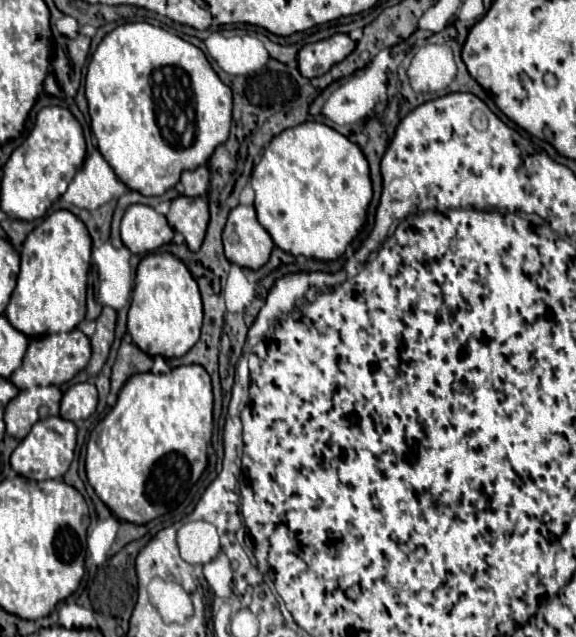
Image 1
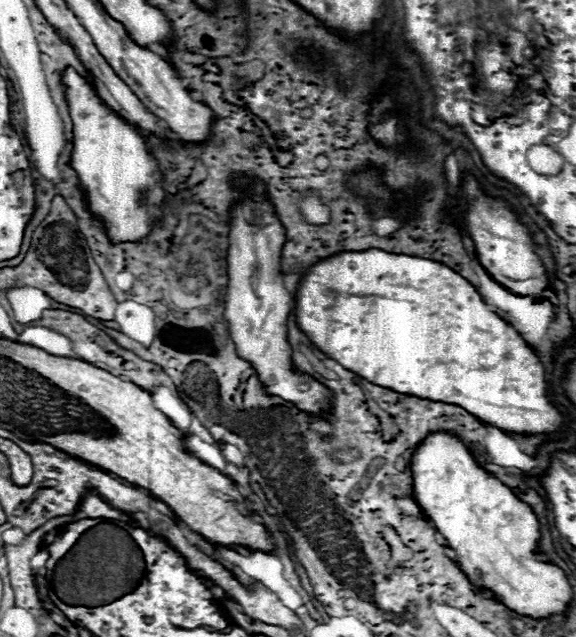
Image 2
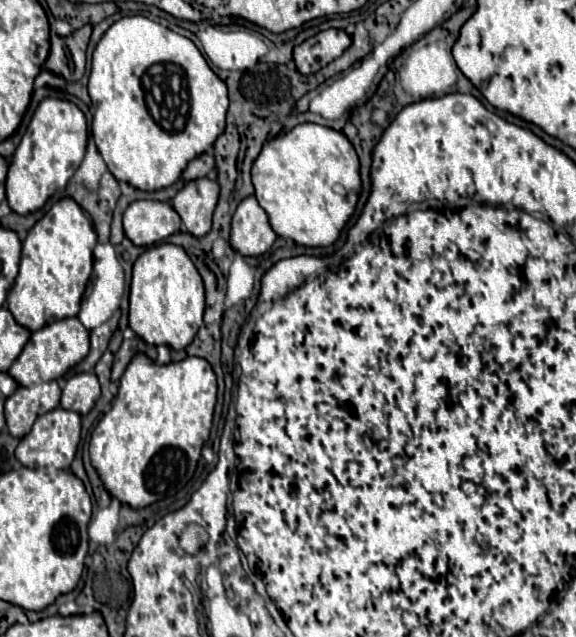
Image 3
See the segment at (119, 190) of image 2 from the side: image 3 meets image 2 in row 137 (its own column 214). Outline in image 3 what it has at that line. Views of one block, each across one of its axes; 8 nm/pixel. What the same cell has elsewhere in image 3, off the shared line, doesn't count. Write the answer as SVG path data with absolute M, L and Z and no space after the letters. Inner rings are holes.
M126 16L114 22L104 36L100 38L94 54L92 54L92 72L88 80L88 92L92 98L92 138L116 180L128 182L130 186L146 192L154 192L166 186L172 186L186 164L200 156L206 148L214 144L214 140L222 134L226 126L226 110L228 110L228 92L226 84L210 70L206 58L196 48L192 40L180 36L166 26L148 20L144 16ZM156 64L178 64L184 68L184 84L178 94L170 90L164 78L154 76L150 70Z

